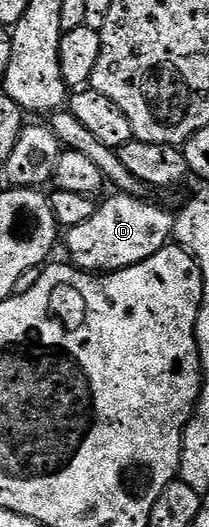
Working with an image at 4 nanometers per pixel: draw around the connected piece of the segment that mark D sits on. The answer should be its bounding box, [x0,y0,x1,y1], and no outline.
[64,192,175,273]

